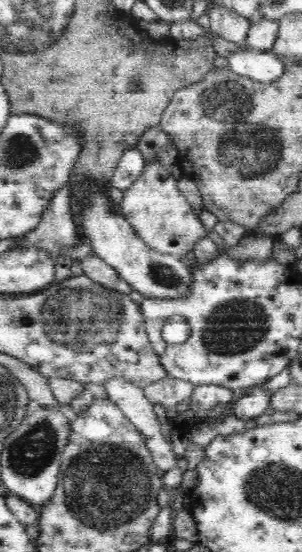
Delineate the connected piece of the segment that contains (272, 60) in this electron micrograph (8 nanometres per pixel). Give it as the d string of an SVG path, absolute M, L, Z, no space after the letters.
M247 48L229 54L227 59L231 71L250 77L258 83L275 83L284 75L285 64L269 50Z

